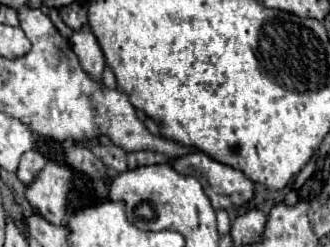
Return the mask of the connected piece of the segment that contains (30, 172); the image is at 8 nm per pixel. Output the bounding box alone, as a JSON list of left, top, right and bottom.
[17,151,45,185]

